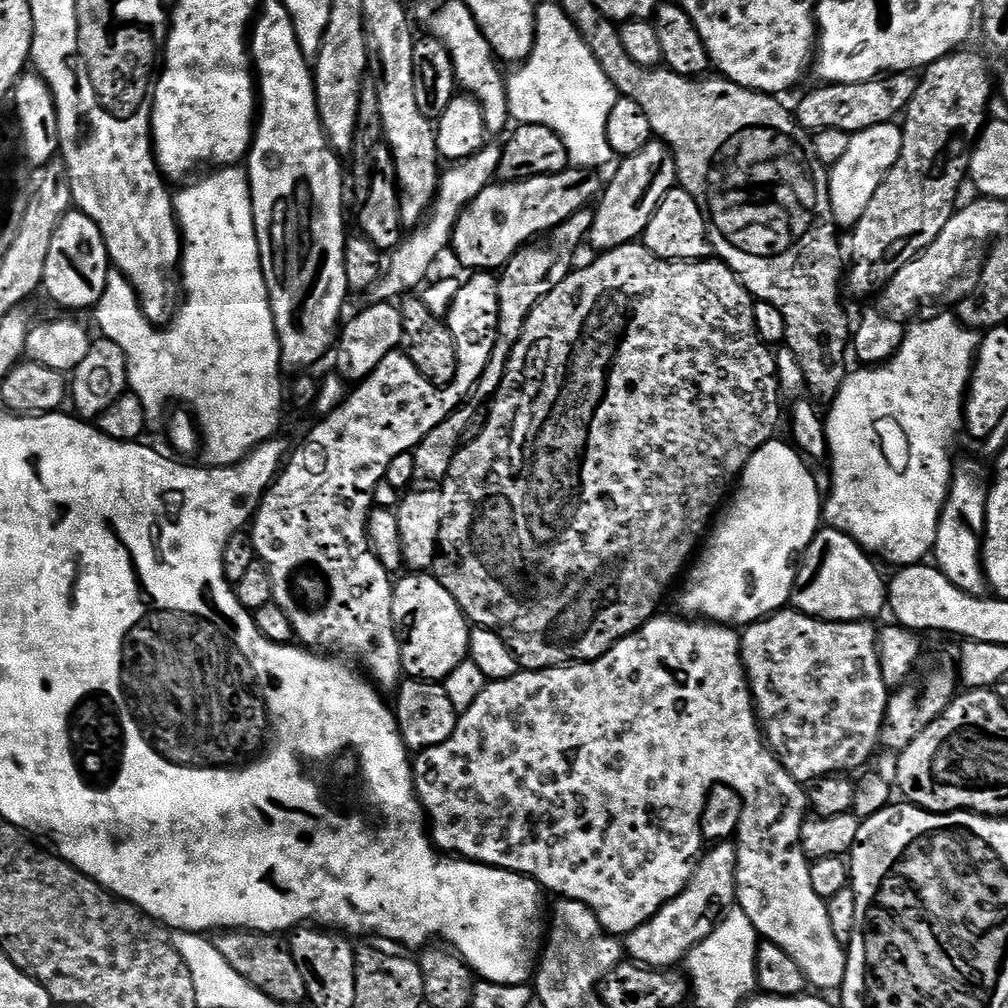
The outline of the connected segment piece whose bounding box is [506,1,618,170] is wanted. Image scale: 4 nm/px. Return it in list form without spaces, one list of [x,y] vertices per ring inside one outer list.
[[[554,1],[537,5],[536,38],[531,56],[513,70],[516,71],[507,75],[506,90],[510,117],[515,123],[546,125],[557,133],[563,140],[569,163],[573,167],[600,170],[602,166],[613,163],[616,155],[610,150],[609,139],[606,138],[606,124],[614,110],[614,102],[618,99],[616,87],[559,3]]]

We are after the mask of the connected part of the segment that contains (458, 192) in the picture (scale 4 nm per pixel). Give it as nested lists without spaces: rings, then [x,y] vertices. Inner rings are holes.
[[[485,145],[472,157],[453,163],[444,170],[440,177],[436,198],[425,221],[418,224],[402,239],[388,256],[383,274],[377,284],[373,285],[370,296],[375,303],[393,301],[403,297],[406,291],[425,283],[428,267],[441,250],[451,245],[452,232],[462,211],[481,190],[493,183],[501,164],[502,148]]]

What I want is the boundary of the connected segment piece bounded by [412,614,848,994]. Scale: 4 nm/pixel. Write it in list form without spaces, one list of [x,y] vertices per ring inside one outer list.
[[[663,614],[653,616],[639,630],[630,633],[626,638],[622,638],[609,652],[602,654],[597,660],[585,660],[579,664],[566,664],[562,668],[543,668],[537,672],[521,670],[505,680],[494,680],[488,683],[482,690],[482,694],[478,694],[478,698],[474,698],[474,706],[470,706],[466,711],[459,713],[454,734],[450,734],[450,738],[446,738],[446,742],[442,742],[438,746],[430,746],[415,757],[412,765],[412,777],[416,779],[416,797],[420,799],[420,805],[423,806],[427,819],[430,821],[430,835],[441,853],[455,854],[457,857],[465,860],[474,860],[478,864],[489,864],[492,868],[505,868],[507,872],[520,872],[524,876],[528,876],[536,881],[541,889],[548,891],[549,888],[554,894],[553,897],[582,902],[598,918],[598,922],[608,931],[609,936],[623,938],[629,936],[634,930],[638,930],[638,926],[642,926],[642,922],[654,918],[654,914],[658,914],[658,910],[662,910],[662,906],[666,906],[666,902],[678,898],[678,894],[682,894],[682,890],[686,890],[686,886],[690,882],[690,878],[694,874],[696,865],[699,864],[702,855],[702,847],[700,848],[700,844],[702,845],[700,819],[702,818],[702,810],[708,797],[708,791],[716,784],[728,784],[742,798],[742,818],[738,822],[738,830],[734,837],[736,846],[736,904],[746,914],[746,918],[750,918],[750,922],[754,922],[757,933],[767,943],[786,950],[786,954],[790,954],[790,958],[794,958],[794,962],[798,962],[798,967],[802,969],[802,974],[806,974],[809,985],[813,989],[819,990],[824,994],[828,994],[831,988],[832,991],[838,990],[844,985],[848,954],[845,945],[840,944],[838,938],[834,938],[834,929],[830,927],[830,914],[828,913],[826,901],[818,894],[814,894],[814,886],[810,883],[812,865],[808,855],[805,854],[800,845],[802,826],[810,812],[808,794],[805,785],[801,784],[799,780],[795,780],[784,769],[782,762],[776,757],[776,753],[768,747],[768,741],[764,739],[764,734],[756,714],[756,705],[752,703],[752,691],[748,689],[748,675],[744,673],[744,663],[740,657],[740,632],[735,627],[709,622],[703,618],[681,618],[679,615],[676,616],[663,616]]]

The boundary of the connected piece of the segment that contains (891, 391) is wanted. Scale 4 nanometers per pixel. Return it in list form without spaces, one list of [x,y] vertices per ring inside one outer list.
[[[955,315],[936,316],[933,320],[924,320],[921,324],[909,327],[904,334],[902,346],[884,364],[860,366],[849,371],[848,377],[842,382],[842,390],[838,390],[836,399],[827,409],[824,420],[825,434],[828,436],[827,459],[832,460],[832,493],[827,493],[822,504],[822,520],[827,527],[836,528],[852,537],[865,552],[873,557],[885,560],[892,566],[921,563],[931,553],[934,538],[938,534],[938,518],[944,509],[948,497],[948,487],[952,485],[952,447],[956,444],[956,435],[964,428],[964,401],[968,394],[968,382],[972,379],[972,365],[980,351],[982,336],[975,328],[961,324]]]

